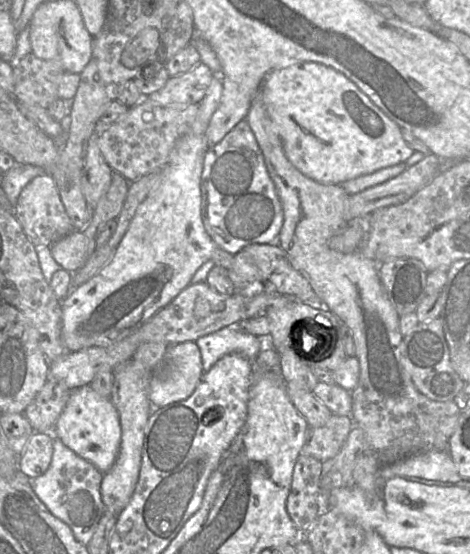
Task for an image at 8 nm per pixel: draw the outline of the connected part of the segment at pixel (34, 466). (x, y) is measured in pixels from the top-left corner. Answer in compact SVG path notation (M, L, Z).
M34 432L19 455L19 469L28 477L42 475L49 468L53 455L53 434Z

